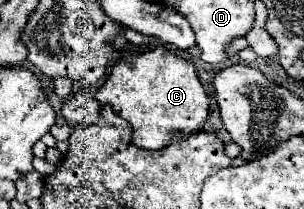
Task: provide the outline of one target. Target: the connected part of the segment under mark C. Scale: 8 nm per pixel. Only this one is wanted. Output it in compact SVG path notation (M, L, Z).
M155 47L115 63L95 99L101 107L109 105L117 115L127 119L133 127L135 143L145 149L161 149L177 137L201 131L209 113L209 101L195 67L165 47Z

